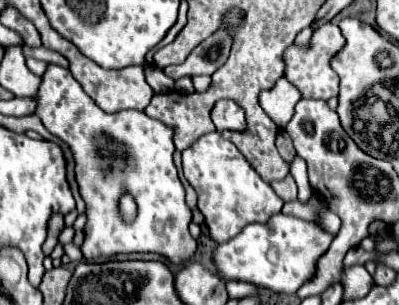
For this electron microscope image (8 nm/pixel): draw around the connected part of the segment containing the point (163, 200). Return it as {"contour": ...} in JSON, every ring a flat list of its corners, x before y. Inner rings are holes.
{"contour":[[49,65,41,87,37,91,37,111,43,125,63,139,73,155,75,155,75,171,77,171,77,183,81,189,81,195,87,203,87,227,85,227,85,243,83,243,83,255,85,259,95,257,113,257,119,253,159,253,169,259,169,263,183,263,187,261,195,251,195,239,189,233,191,223,191,211,185,203,185,189,177,177,177,169,173,163,173,129,147,117,143,111,117,111,117,113,105,113,97,107,97,103,79,87,79,83,73,79,69,69,63,69,59,65],[123,193,135,195,139,213,133,223,123,223,117,213,117,201]]}

